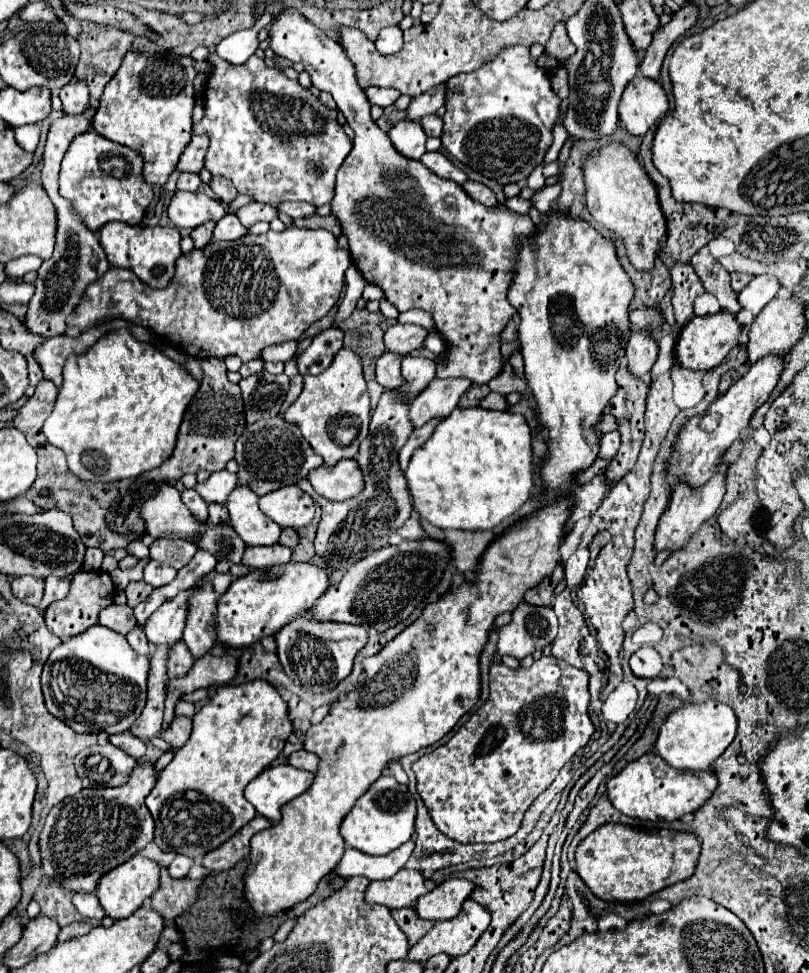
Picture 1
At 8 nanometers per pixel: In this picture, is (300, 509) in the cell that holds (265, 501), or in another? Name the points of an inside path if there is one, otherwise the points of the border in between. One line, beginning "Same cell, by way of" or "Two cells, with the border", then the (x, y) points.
Same cell, by way of (283, 515)

